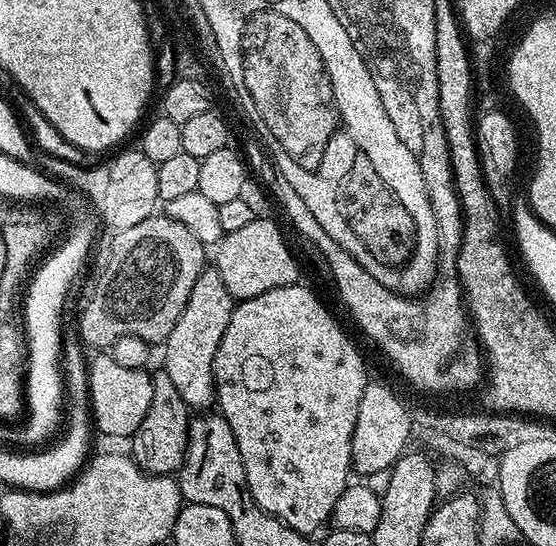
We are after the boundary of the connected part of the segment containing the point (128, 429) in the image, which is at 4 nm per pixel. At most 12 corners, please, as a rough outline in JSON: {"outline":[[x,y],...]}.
{"outline":[[90,356],[94,430],[134,435],[153,401],[151,375]]}

